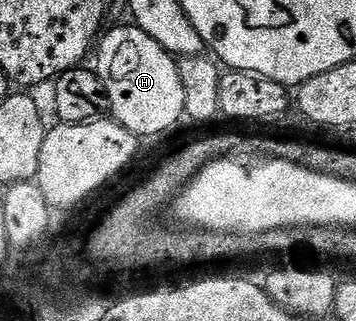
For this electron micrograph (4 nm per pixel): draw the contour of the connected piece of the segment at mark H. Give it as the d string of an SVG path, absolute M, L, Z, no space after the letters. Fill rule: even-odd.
M134 24L127 26L115 26L111 31L104 33L97 42L97 54L99 50L99 66L97 73L103 82L107 93L107 99L111 105L110 117L125 127L130 134L146 140L154 134L163 134L171 130L179 121L184 121L185 115L185 84L181 84L181 72L179 63L174 54L165 52L153 36L145 36L141 28Z

